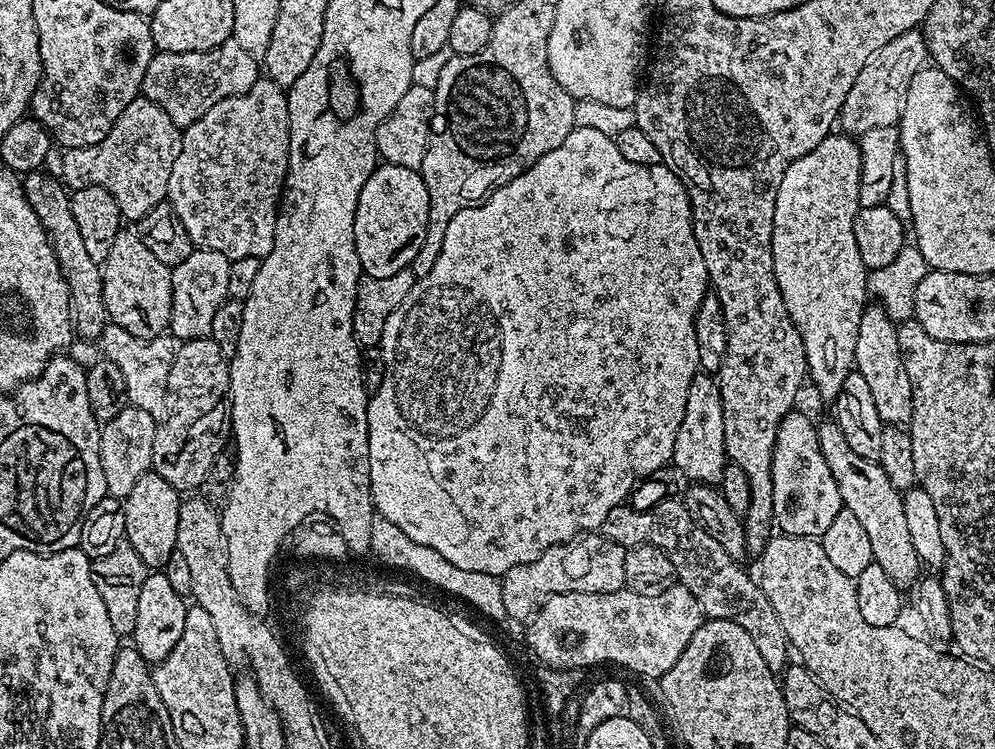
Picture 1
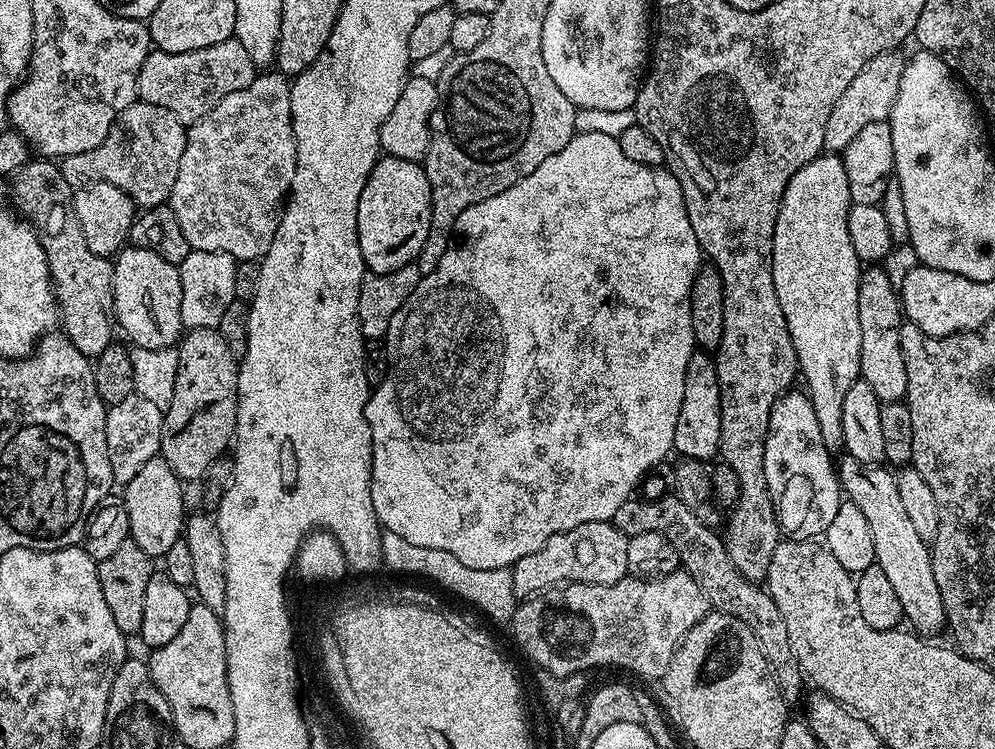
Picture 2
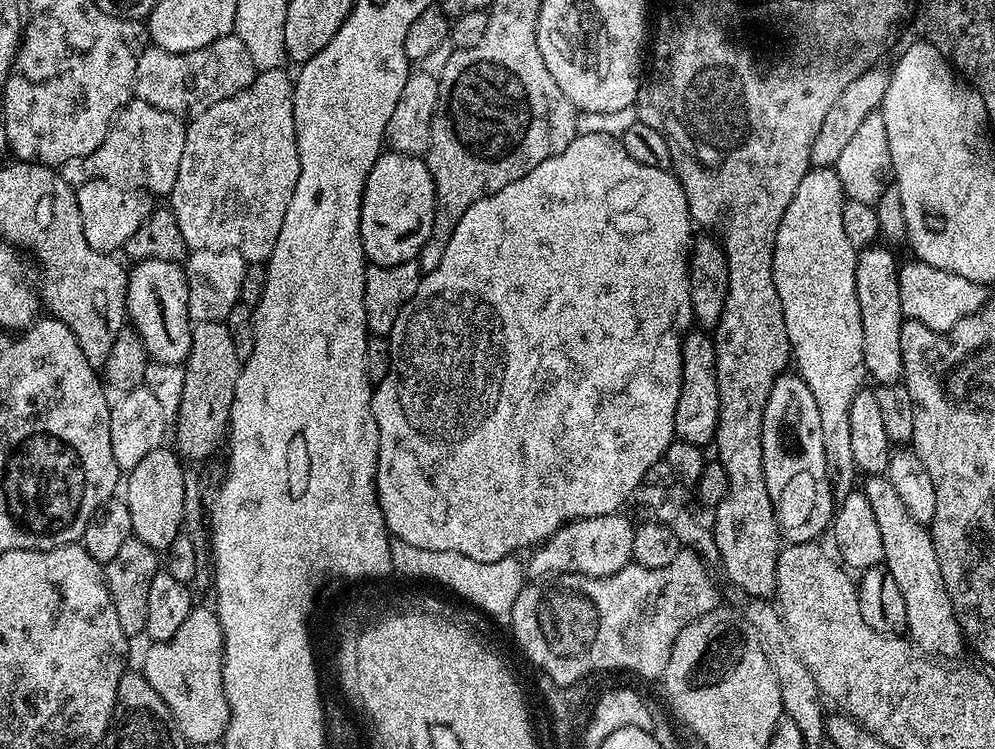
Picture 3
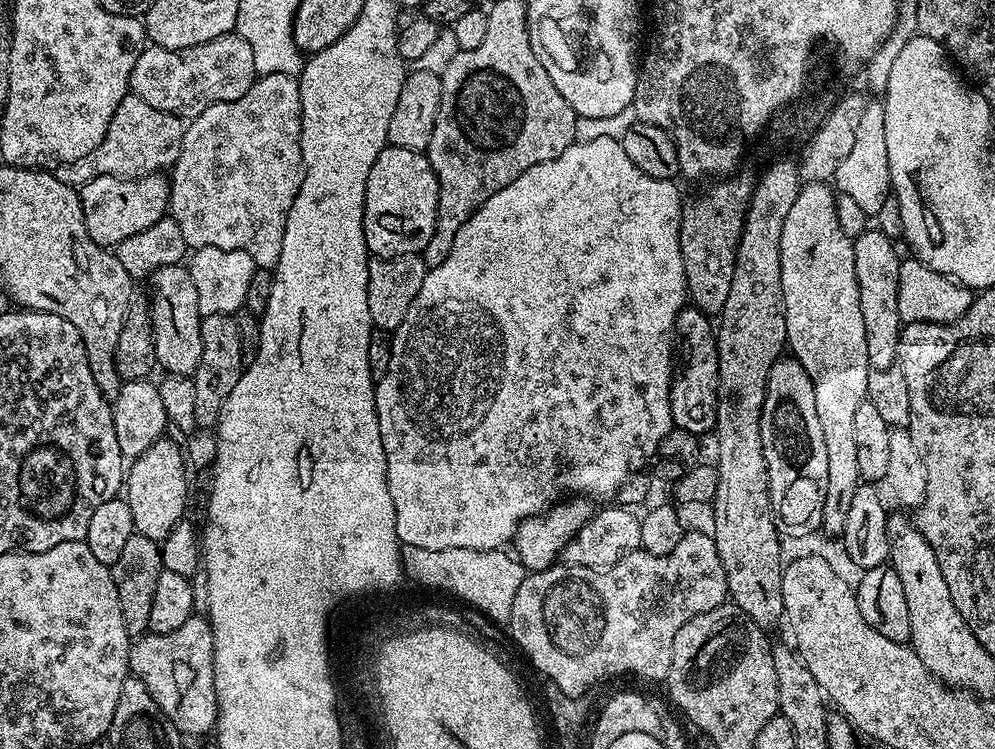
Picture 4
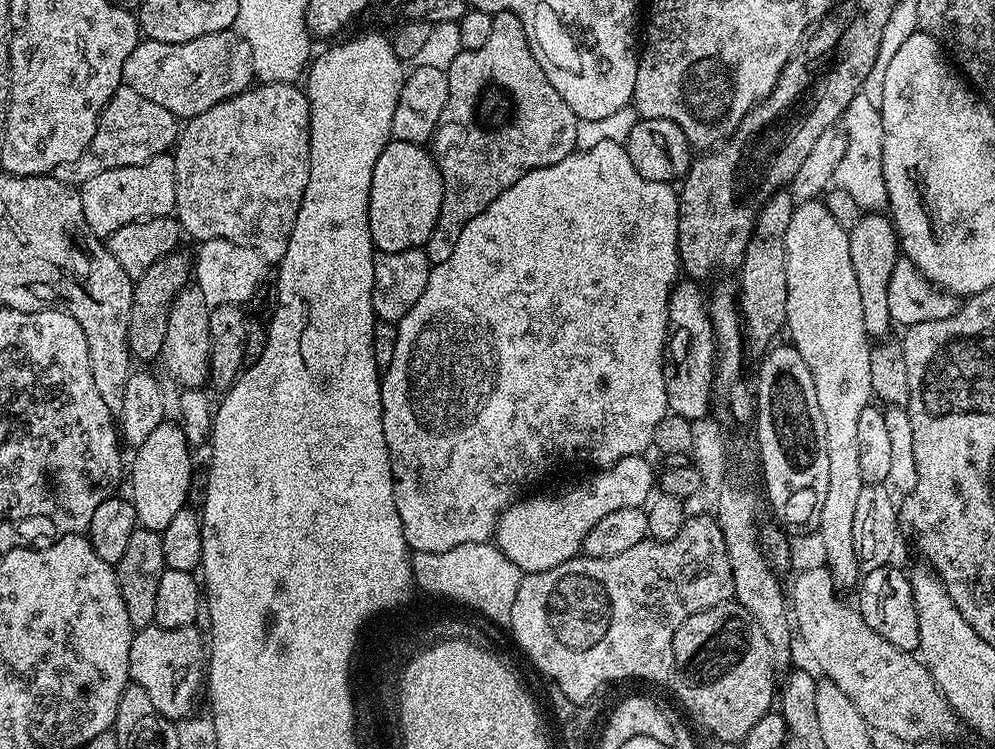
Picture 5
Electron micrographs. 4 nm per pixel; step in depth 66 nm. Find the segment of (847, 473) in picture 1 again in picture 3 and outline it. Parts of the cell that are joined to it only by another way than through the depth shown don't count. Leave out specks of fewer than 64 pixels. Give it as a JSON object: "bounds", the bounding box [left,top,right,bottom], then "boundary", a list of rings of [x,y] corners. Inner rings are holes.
{"bounds":[863,475,966,658],"boundary":[[[887,475],[867,477],[863,484],[864,496],[874,510],[874,518],[878,518],[878,530],[882,530],[883,567],[894,574],[894,582],[898,582],[898,590],[906,602],[907,635],[921,652],[933,658],[958,655],[966,648],[966,641],[942,582],[942,570],[938,566],[931,531],[918,523],[910,510],[906,510],[894,486],[890,486]]]}

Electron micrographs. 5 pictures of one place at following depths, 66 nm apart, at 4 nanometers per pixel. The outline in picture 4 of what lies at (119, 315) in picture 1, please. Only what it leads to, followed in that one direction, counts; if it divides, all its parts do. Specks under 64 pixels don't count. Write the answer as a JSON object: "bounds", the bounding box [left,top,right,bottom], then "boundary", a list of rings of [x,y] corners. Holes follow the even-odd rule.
{"bounds":[150,263,202,376],"boundary":[[[183,263],[171,264],[160,268],[150,278],[153,292],[150,295],[150,311],[152,313],[152,329],[154,330],[154,350],[157,365],[165,373],[173,376],[191,376],[196,371],[198,362],[202,358],[202,319],[198,310],[198,290],[194,286],[194,278],[190,278],[187,267]]]}

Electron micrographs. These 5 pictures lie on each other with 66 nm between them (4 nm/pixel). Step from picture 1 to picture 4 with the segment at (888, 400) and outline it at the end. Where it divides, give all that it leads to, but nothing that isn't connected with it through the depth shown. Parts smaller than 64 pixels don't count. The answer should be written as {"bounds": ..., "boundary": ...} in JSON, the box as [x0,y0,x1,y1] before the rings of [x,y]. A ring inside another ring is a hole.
{"bounds":[853,230,902,368],"boundary":[[[879,230],[863,232],[853,239],[854,274],[858,278],[858,302],[862,306],[862,326],[866,326],[866,354],[872,368],[890,368],[897,363],[902,321],[898,314],[898,266],[902,259],[896,253],[897,241]]]}

